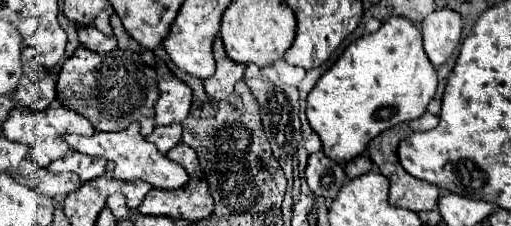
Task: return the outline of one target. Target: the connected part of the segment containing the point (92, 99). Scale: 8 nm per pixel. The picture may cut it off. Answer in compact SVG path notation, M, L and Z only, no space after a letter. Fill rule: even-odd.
M93 26L79 28L79 42L81 46L75 50L71 58L65 60L59 72L55 88L57 100L65 108L87 118L97 132L119 132L125 130L131 122L139 122L141 134L149 136L155 128L153 106L159 98L155 70L147 66L131 50L117 48L117 40L113 36L105 36ZM113 48L117 50L111 52Z

